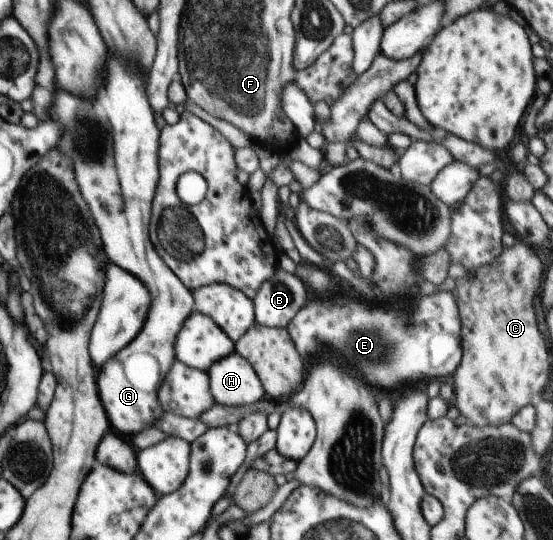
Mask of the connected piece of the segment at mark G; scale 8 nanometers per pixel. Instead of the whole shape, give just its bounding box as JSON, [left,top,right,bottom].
[47,58,195,434]

